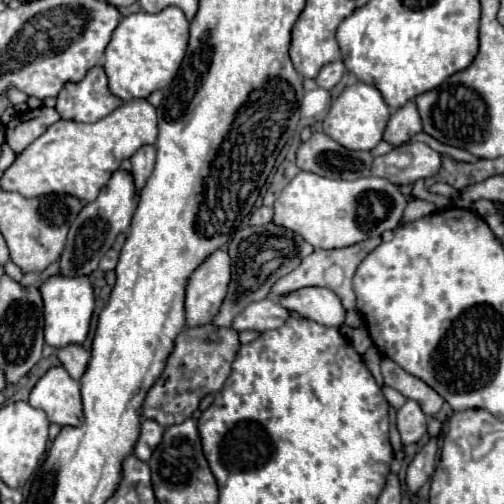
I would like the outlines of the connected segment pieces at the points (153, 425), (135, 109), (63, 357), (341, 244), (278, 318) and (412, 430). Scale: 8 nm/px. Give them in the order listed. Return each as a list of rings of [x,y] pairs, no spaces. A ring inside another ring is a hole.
[[[141,422],[141,432],[139,432],[139,438],[135,442],[135,450],[133,454],[139,458],[139,460],[149,460],[153,450],[159,446],[161,438],[163,438],[163,432],[165,428],[159,426],[157,422]]]
[[[129,100],[95,124],[59,120],[47,128],[1,178],[1,190],[19,192],[25,198],[43,194],[75,194],[83,202],[93,202],[101,188],[109,182],[121,162],[131,158],[141,146],[153,144],[157,138],[155,106],[147,100]]]
[[[67,346],[67,350],[57,350],[57,356],[73,380],[81,380],[91,358],[91,354],[83,350],[83,346]]]
[[[299,172],[275,200],[273,222],[295,230],[313,248],[345,248],[395,230],[405,206],[407,196],[385,178],[331,180],[313,172]]]
[[[265,298],[259,302],[251,302],[241,314],[237,314],[233,318],[231,328],[237,332],[243,332],[243,330],[263,332],[263,330],[271,330],[275,326],[283,326],[283,322],[287,318],[289,318],[289,314],[279,302]]]
[[[407,400],[405,406],[397,410],[397,428],[401,434],[403,446],[415,444],[423,438],[423,434],[427,432],[427,416],[423,414],[417,402]]]

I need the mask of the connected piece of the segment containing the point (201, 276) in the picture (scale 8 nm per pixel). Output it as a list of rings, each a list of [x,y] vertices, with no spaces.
[[[217,250],[189,276],[185,290],[185,320],[189,328],[211,324],[227,294],[231,280],[229,254]]]

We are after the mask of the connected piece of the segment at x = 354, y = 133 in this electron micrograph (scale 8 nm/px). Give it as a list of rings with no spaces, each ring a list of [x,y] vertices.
[[[355,82],[347,86],[341,92],[341,96],[331,104],[323,120],[323,132],[335,138],[335,142],[339,142],[341,146],[347,146],[347,150],[373,150],[383,138],[383,130],[389,116],[391,110],[385,104],[379,90],[375,90],[375,86],[369,86],[365,82]]]

